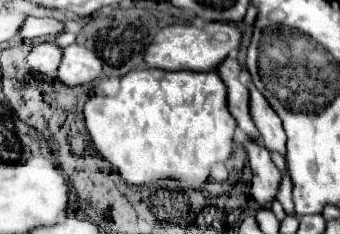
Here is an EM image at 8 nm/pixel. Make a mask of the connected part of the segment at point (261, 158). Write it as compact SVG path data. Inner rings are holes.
M247 139L245 141L245 151L247 151L249 167L251 167L251 173L253 173L251 195L255 197L255 201L259 205L263 205L263 207L271 205L271 201L275 199L275 191L277 191L281 173L273 165L271 153L261 141Z

